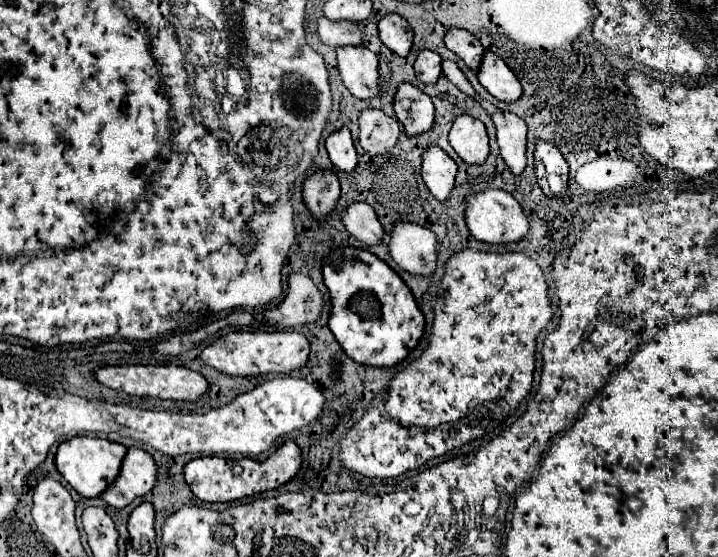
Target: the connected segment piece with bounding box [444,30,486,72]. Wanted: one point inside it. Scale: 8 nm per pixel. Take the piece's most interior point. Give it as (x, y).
(463, 44)

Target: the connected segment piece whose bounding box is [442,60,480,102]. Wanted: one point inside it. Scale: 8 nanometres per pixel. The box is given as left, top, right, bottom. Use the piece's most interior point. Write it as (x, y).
(451, 71)

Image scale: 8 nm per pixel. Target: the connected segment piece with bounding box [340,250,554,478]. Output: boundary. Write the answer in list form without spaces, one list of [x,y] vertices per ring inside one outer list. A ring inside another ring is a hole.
[[[462,250],[448,260],[440,290],[440,298],[434,304],[430,346],[390,380],[386,396],[376,396],[364,418],[340,440],[344,466],[362,476],[394,478],[482,438],[490,424],[516,410],[532,388],[536,338],[554,318],[548,284],[540,266],[524,254]]]

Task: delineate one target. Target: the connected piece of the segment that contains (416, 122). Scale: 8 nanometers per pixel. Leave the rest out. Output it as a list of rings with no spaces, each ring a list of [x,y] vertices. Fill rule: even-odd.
[[[412,84],[398,86],[394,96],[394,112],[408,136],[426,134],[434,124],[432,100]],[[408,118],[412,118],[412,122],[408,122]]]

